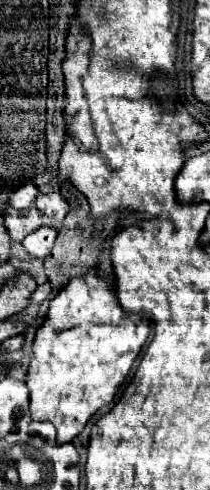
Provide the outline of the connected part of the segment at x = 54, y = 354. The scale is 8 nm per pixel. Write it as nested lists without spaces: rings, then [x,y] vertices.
[[[89,271],[83,277],[73,277],[51,301],[47,319],[39,327],[33,341],[33,357],[25,379],[31,397],[31,417],[37,421],[51,421],[57,429],[57,441],[61,445],[71,443],[85,429],[89,419],[115,399],[147,337],[149,321],[143,315],[125,313],[121,309],[115,297],[111,275],[97,275],[95,271]]]

